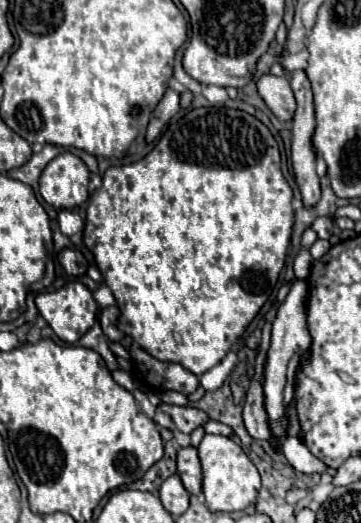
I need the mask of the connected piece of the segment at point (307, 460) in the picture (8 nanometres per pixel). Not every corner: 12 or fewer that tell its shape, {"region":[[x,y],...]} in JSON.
{"region":[[287,437],[281,449],[287,461],[303,473],[336,469],[319,461],[301,437]]}

